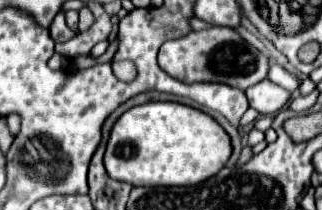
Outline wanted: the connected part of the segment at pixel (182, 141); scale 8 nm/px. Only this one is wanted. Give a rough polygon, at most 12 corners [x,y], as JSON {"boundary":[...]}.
{"boundary":[[175,102],[113,124],[105,170],[131,186],[195,186],[229,156],[227,132]]}

